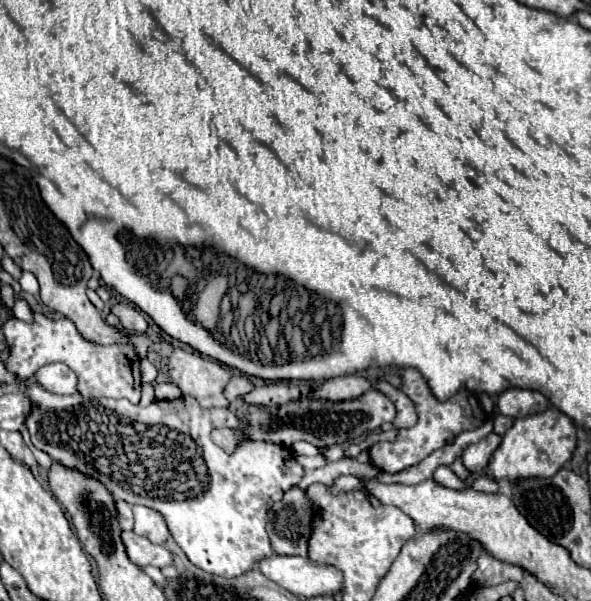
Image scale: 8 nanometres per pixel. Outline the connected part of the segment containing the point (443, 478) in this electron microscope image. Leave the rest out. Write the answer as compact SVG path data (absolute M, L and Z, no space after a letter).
M438 467L436 473L434 473L434 481L440 483L442 487L448 487L448 489L458 489L458 491L460 491L460 489L466 489L464 481L460 481L460 479L456 477L456 473L450 471L450 467Z

